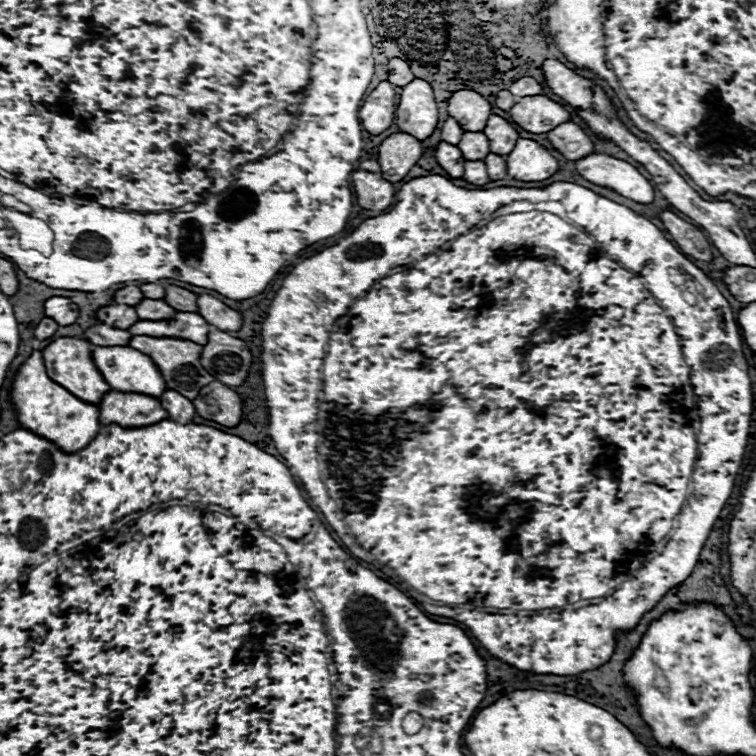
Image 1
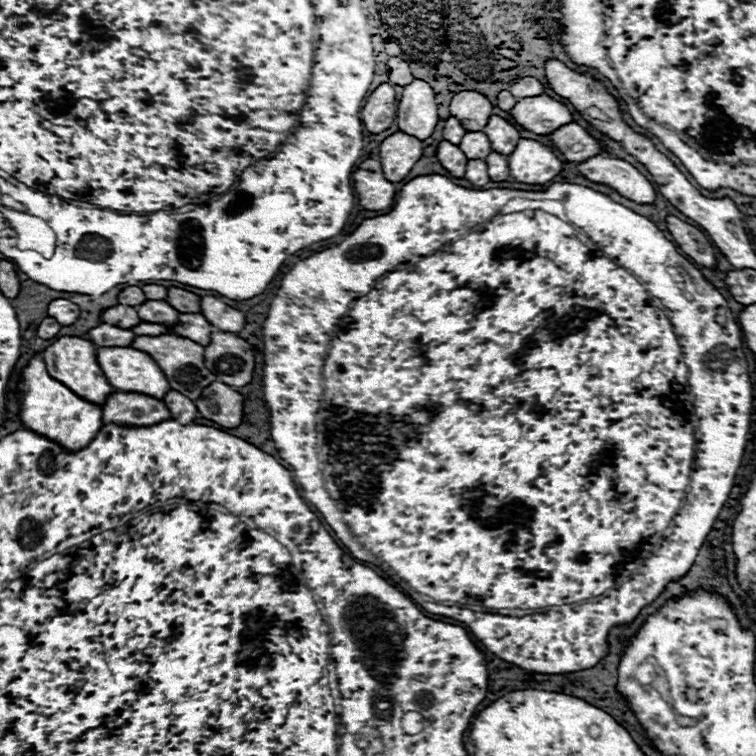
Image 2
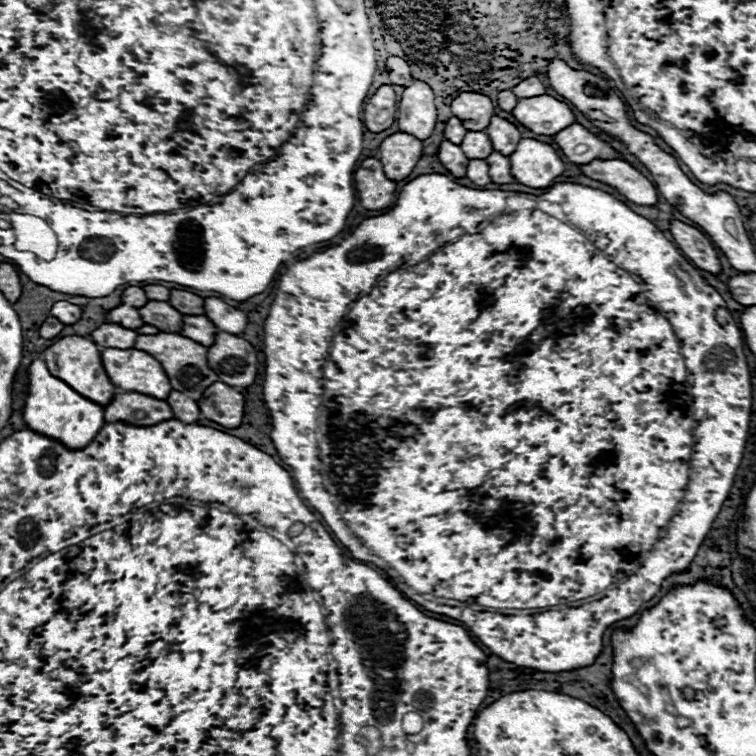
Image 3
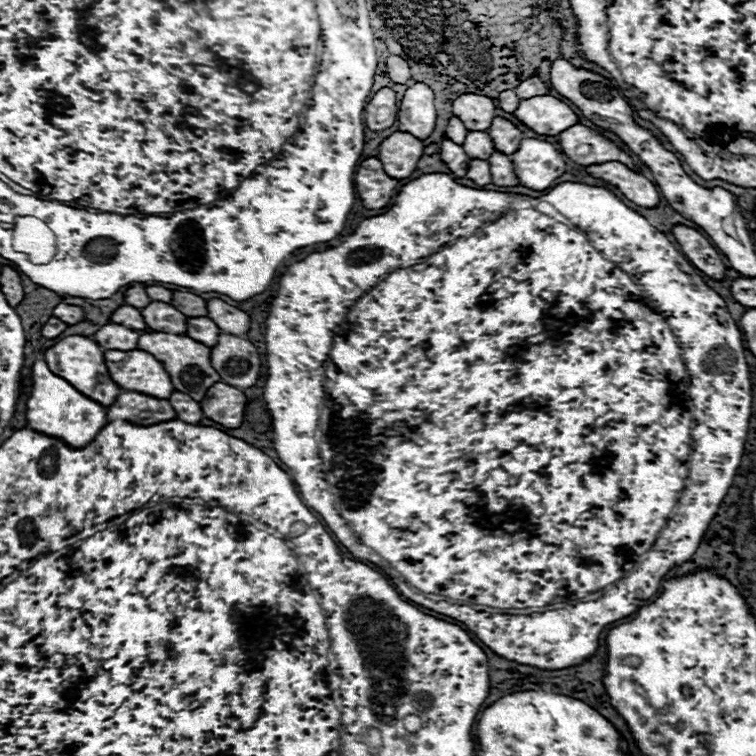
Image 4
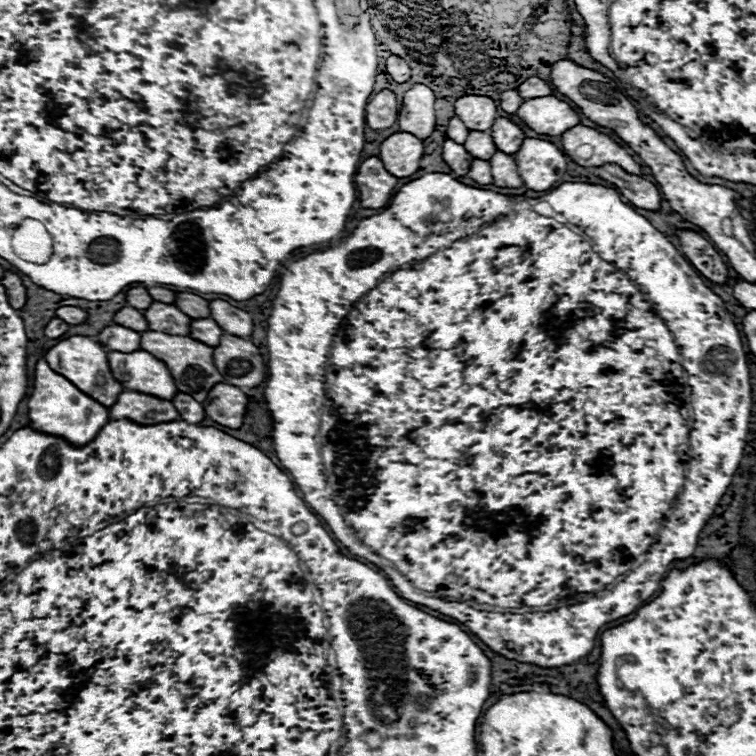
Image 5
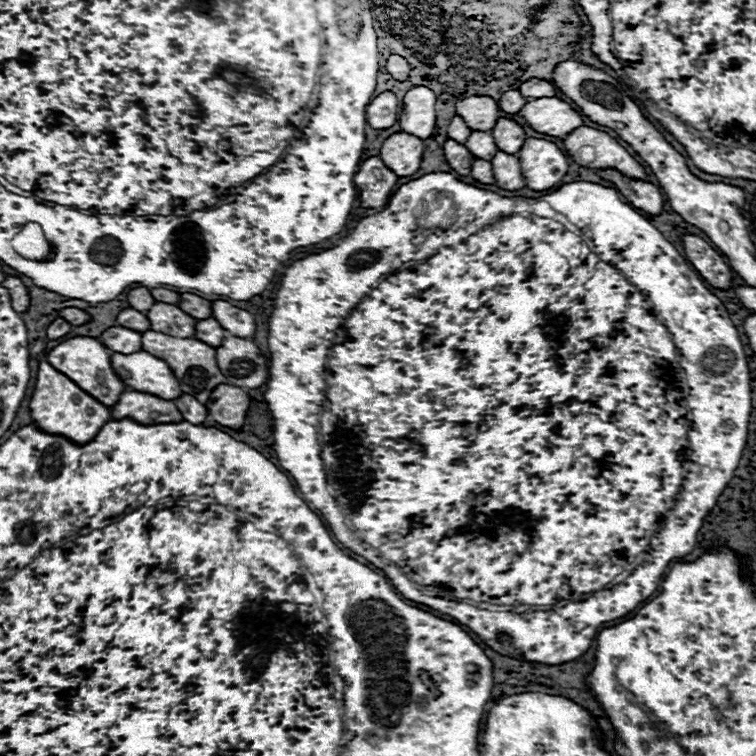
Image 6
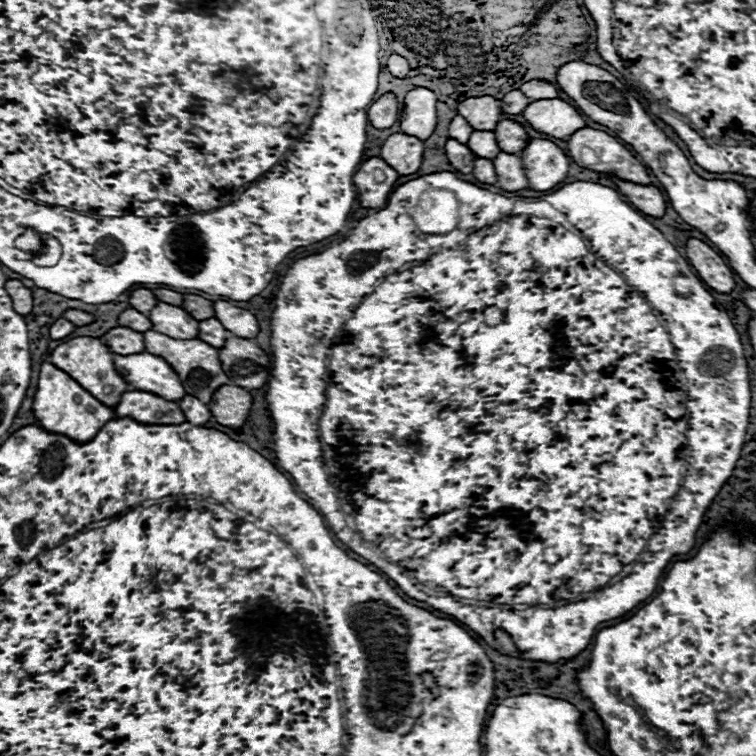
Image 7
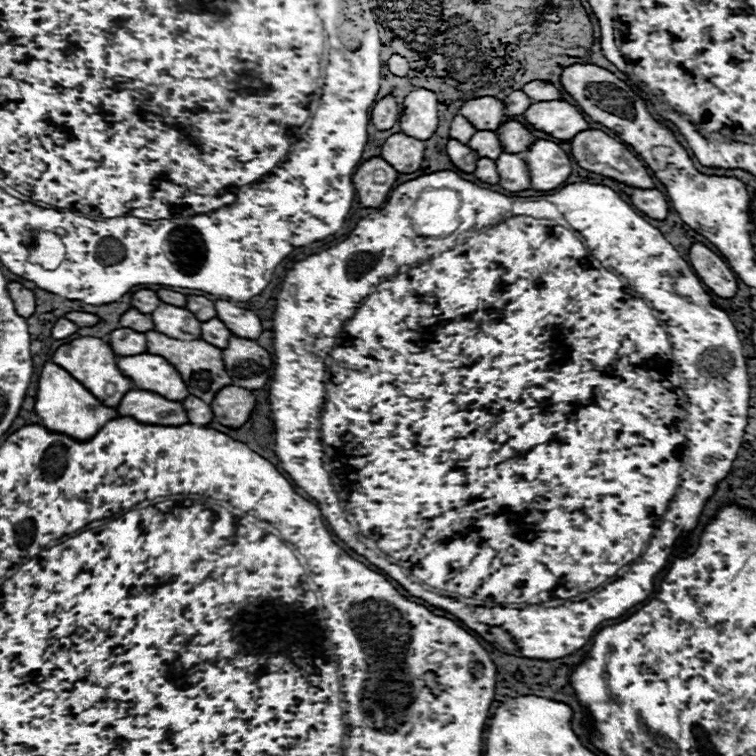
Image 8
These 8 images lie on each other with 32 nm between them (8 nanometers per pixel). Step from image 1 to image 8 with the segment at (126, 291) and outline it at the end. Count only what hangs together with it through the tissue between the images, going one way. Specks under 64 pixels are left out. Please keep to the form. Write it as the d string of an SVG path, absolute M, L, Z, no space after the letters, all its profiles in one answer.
M138 290L132 296L132 306L136 310L140 310L142 314L152 314L160 304L162 304L162 300L158 298L158 294L154 290Z

